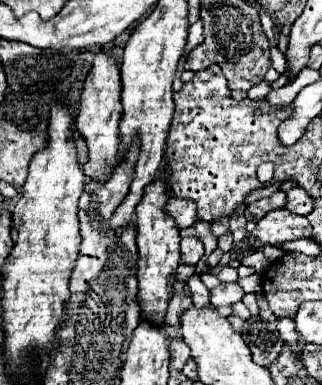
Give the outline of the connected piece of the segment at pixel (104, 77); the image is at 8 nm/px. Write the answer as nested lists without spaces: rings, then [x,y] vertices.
[[[104,52],[94,56],[94,66],[84,82],[82,90],[82,102],[80,102],[80,114],[76,118],[76,130],[82,134],[82,138],[88,144],[88,162],[82,166],[82,172],[88,180],[106,182],[112,174],[112,168],[118,162],[118,150],[120,150],[120,134],[118,124],[122,118],[122,106],[120,106],[120,70],[116,66],[116,60]]]

